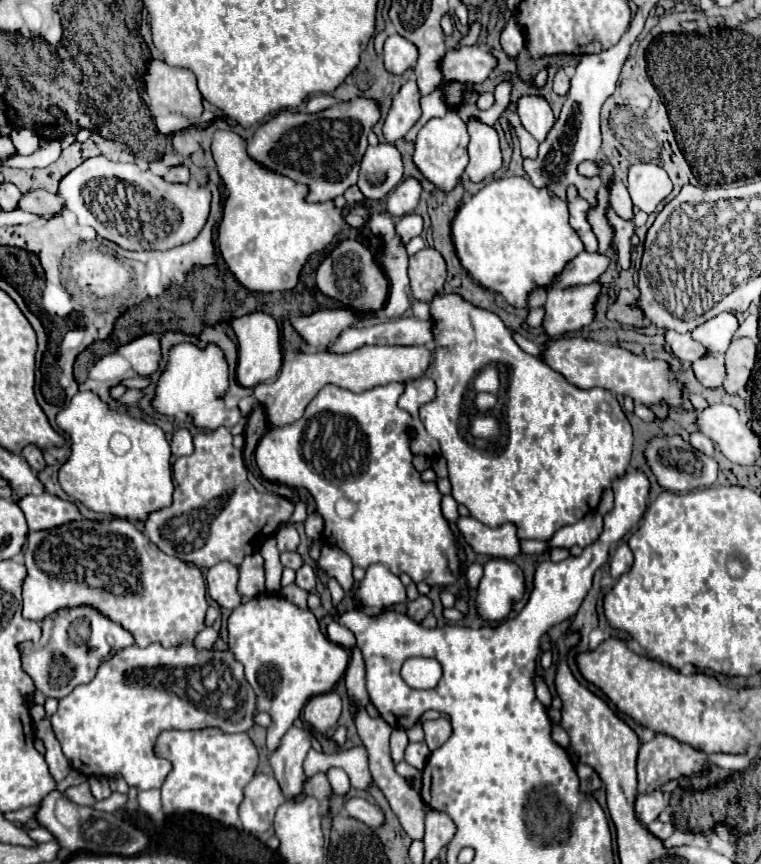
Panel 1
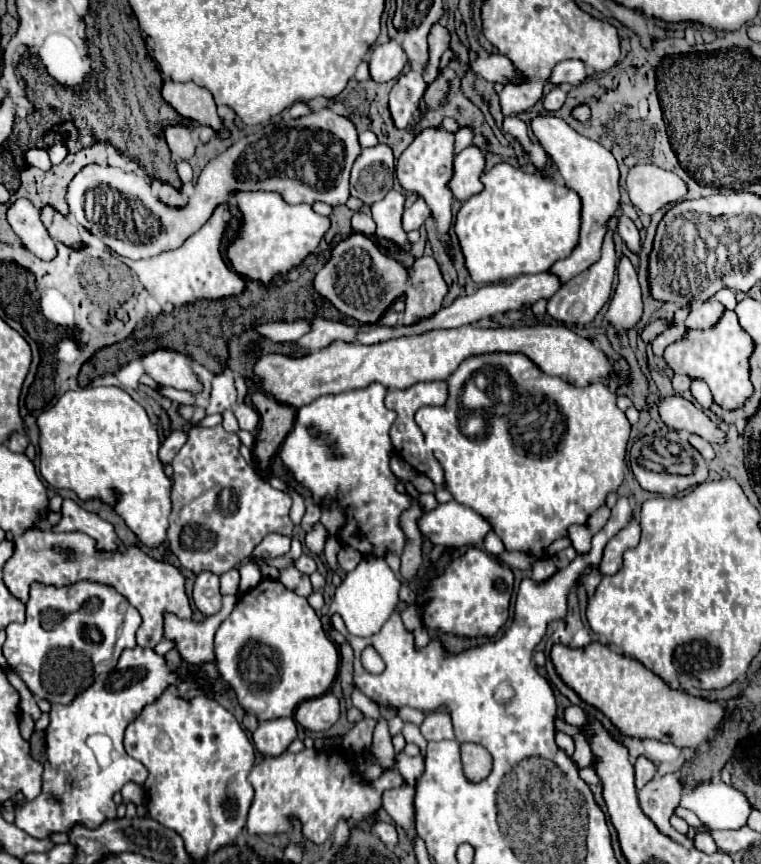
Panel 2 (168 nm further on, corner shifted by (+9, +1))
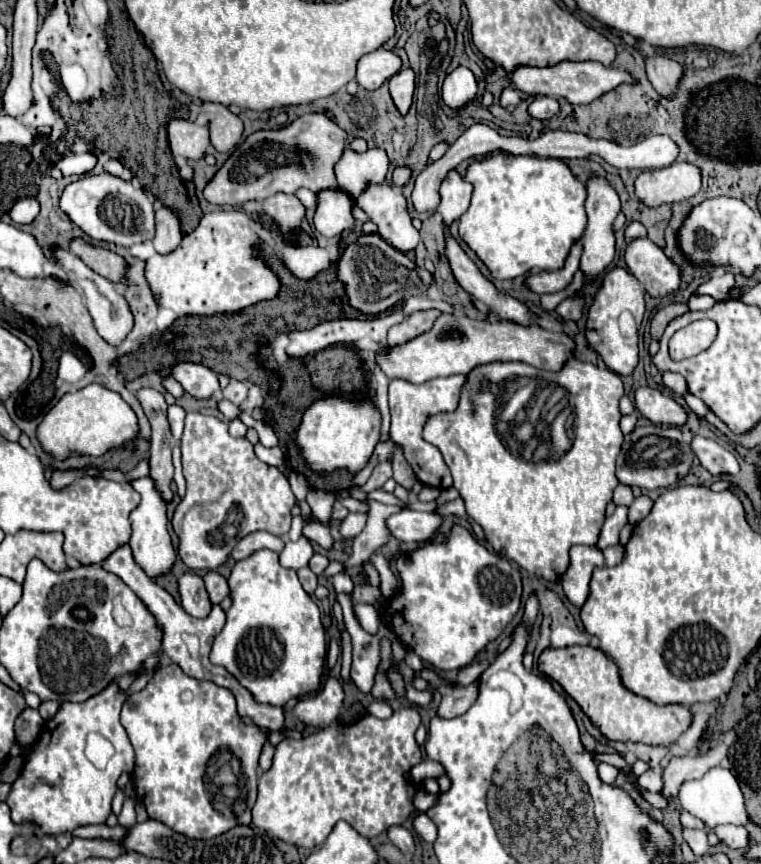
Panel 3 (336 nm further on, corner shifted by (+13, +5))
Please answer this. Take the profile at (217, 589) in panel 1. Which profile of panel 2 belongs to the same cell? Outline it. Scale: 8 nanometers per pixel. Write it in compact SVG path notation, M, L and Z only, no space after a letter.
M201 572L195 578L193 602L197 610L205 616L211 616L221 610L221 592L219 592L219 576L213 572Z

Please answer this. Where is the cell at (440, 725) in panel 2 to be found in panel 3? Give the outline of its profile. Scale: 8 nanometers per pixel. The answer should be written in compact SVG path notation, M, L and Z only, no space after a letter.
M477 684L465 686L465 688L447 688L443 692L443 698L439 702L437 708L437 716L439 718L455 718L467 712L467 708L471 706L471 702L475 702L475 694L477 694Z

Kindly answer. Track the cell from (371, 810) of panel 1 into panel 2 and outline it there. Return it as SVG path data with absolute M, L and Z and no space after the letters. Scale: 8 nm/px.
M373 822L373 832L387 844L387 846L395 846L397 844L397 830L393 824L385 824L385 822Z

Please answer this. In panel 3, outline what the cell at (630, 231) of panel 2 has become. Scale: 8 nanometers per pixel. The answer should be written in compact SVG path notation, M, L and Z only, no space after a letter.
M633 238L625 248L631 274L651 296L667 296L679 288L679 268L649 238Z

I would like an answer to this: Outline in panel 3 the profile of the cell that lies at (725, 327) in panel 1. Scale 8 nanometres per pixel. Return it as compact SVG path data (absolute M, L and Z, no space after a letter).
M691 296L687 302L689 310L709 310L713 304L715 304L715 300L711 296L699 296L699 298Z

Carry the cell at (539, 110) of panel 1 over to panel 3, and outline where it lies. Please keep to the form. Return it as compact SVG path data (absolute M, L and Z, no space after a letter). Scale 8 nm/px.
M577 240L577 242L571 246L571 252L569 252L563 268L559 268L559 270L549 270L549 272L547 272L547 270L541 270L541 272L537 272L537 274L531 274L531 276L527 278L527 286L529 286L531 290L535 290L537 294L561 292L561 290L565 290L565 288L571 284L575 272L579 270L579 258L581 258L581 254L583 254L583 244L581 244L581 240Z

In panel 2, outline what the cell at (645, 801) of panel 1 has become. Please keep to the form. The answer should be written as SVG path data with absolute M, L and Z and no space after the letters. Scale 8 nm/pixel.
M657 774L645 788L639 790L639 804L641 804L641 810L659 828L661 834L665 834L671 840L689 848L691 842L687 840L687 836L679 834L669 824L673 810L679 806L681 792L683 792L683 786L681 786L681 780L677 774L665 774L665 776Z

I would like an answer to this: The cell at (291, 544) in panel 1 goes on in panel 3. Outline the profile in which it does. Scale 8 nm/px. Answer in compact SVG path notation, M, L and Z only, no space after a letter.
M253 532L249 536L245 536L235 548L233 548L233 558L235 560L245 560L249 556L253 556L259 550L273 550L273 552L281 552L285 548L283 538L273 536L269 532Z

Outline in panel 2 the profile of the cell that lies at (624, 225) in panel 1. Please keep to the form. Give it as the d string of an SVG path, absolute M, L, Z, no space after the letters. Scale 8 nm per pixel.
M627 258L619 260L617 266L617 288L609 302L609 310L603 316L605 326L613 326L619 334L627 334L643 316L641 286L637 270Z

